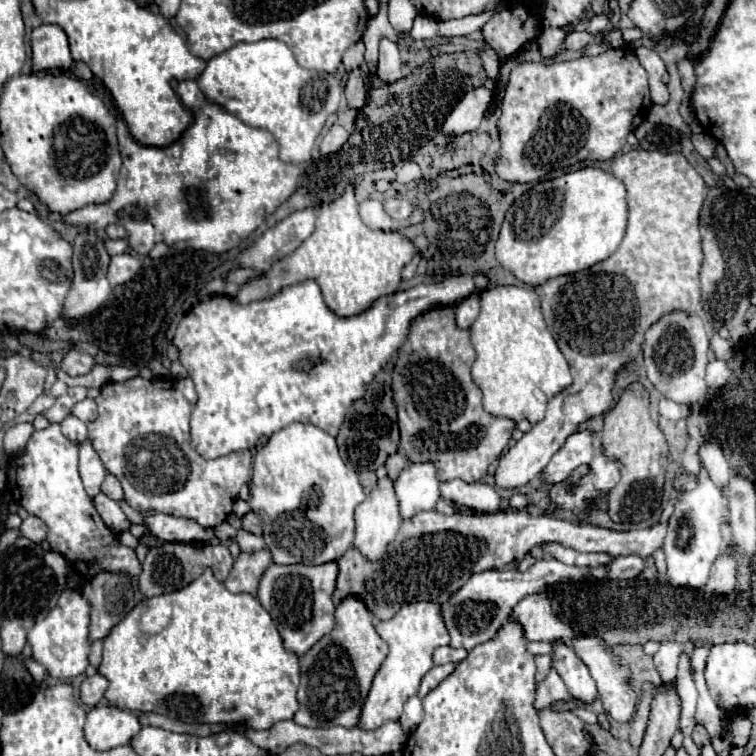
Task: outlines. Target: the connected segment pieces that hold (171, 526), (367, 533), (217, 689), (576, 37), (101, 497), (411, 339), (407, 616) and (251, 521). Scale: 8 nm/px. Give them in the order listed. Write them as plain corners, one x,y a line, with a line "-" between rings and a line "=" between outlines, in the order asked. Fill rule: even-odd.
149,514
145,516
145,526
153,536
165,542
199,542
213,538
211,528
197,526
197,522
183,518
173,518
169,514
=
389,478
379,480
377,488
367,496
365,502
361,502
355,510
355,522
357,522
357,534
355,534
355,548
371,562
377,562
379,558
385,556
387,546
393,542
399,526
401,526
401,516
397,510
397,496
393,494
393,482
=
205,570
197,580
193,580
189,586
171,592
147,598
145,602
139,602
119,624
115,624
109,634
103,640
103,658
97,668
101,676
109,680
109,688
105,690
105,698
111,706
117,706
121,710
131,712
159,712
169,718
177,718
181,722
201,722
201,724
219,724
219,722
247,722
253,730
267,730
279,720
289,720
299,708
299,702
295,698
297,694
297,682
299,682
299,658
295,654
289,654
283,648
281,636
277,634
277,628
273,626
273,620
269,612
259,604
259,600
251,594
233,594
229,592
223,582
215,580
211,570
=
569,32
565,38
565,48
567,50
581,50
585,48
595,36
591,36
589,32
=
99,492
99,494
93,498
93,504
95,504
97,512
101,514
103,522
105,522
115,534
119,534
121,530
129,530
131,522
129,522
129,518
123,514
121,506
119,506
115,500
111,500
111,498
107,498
103,492
=
449,304
449,306
435,306
433,310
417,316
409,328
409,336
407,340
403,342
403,346
399,348
397,352
397,358
393,360
393,366
391,366
391,376
393,376
393,402
397,406
397,420
399,420
399,432
401,432
401,440
399,440
399,452
409,460
409,462
431,462
435,464
437,468
437,478
439,482
449,482
449,480
463,480
463,482
477,482
481,476
487,474
487,468
489,464
501,456
501,452
505,450
507,442
511,440
511,432
515,428
515,422
509,420
509,418
497,418
497,416
491,416
489,412
483,410
481,406
481,390
479,386
471,380
471,366
475,362
475,350
469,342
469,334
471,334
471,328
459,328
457,322
455,322
455,304
=
413,602
409,606
403,606
393,618
377,622
377,632
387,642
389,654
377,670
371,690
363,702
357,724
361,730
375,730
389,720
399,720
403,712
403,702
409,696
417,694
421,678
433,668
433,650
449,644
449,632
441,622
437,604
431,602
=
247,512
241,520
243,520
243,528
245,528
247,532
257,534
257,536
263,534
263,530
261,530
261,520
255,516
255,512

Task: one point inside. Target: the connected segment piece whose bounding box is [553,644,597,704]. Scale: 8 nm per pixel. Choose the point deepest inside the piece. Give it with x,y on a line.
575,674

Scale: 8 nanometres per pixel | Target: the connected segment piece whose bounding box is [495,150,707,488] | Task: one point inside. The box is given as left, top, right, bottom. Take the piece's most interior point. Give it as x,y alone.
598,317

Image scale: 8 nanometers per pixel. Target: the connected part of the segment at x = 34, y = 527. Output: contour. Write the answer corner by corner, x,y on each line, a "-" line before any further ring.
27,516
21,524
21,534
31,542
43,542
47,538
47,526
37,516

